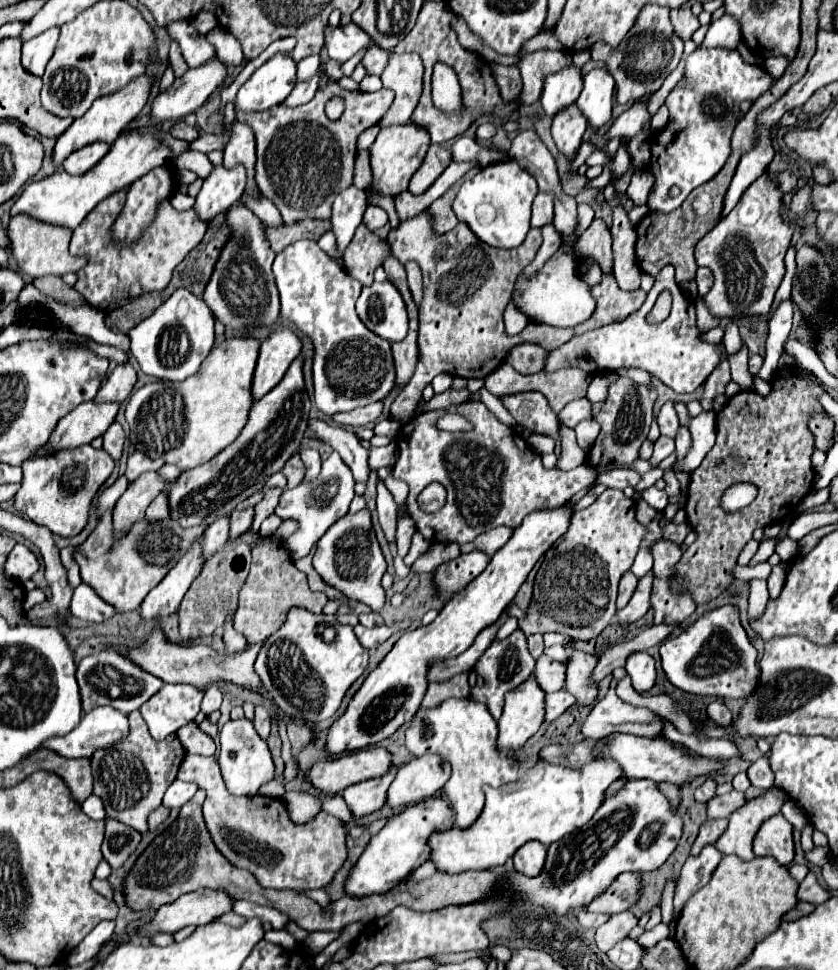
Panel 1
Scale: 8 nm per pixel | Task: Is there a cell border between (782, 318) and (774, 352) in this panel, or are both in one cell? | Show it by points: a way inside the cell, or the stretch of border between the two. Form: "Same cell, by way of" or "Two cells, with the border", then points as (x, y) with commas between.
Same cell, by way of (777, 326)

